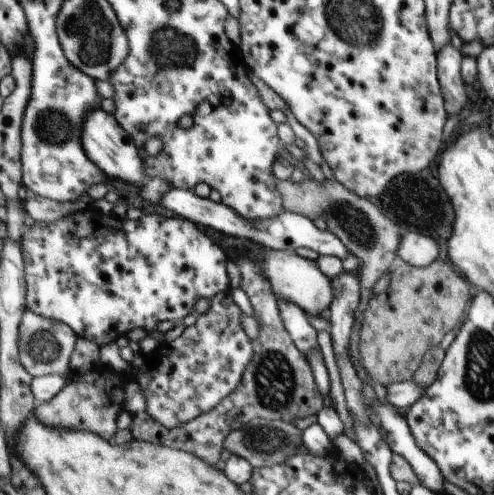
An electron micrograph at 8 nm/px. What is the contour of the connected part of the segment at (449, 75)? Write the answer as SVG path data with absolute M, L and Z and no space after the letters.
M450 44L443 46L438 54L438 78L442 84L443 98L446 100L446 110L451 116L457 116L465 109L467 100L460 75L462 55L460 50L456 50Z

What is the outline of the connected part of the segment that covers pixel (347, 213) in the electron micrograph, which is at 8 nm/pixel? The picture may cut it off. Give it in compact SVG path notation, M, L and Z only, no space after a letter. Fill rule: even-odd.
M303 177L299 184L293 182L279 181L277 182L278 191L282 194L283 208L286 212L299 214L313 220L323 220L326 230L335 234L344 244L344 247L353 256L359 258L360 263L356 270L359 283L359 303L354 312L353 325L349 334L349 354L355 358L358 365L361 366L359 360L359 333L360 323L362 323L363 312L367 306L368 299L371 297L371 288L373 284L386 272L391 272L399 259L397 257L397 246L399 246L399 237L402 232L399 228L387 220L374 203L368 198L361 198L359 195L353 194L350 190L345 190L337 180L324 180L323 184L309 180Z

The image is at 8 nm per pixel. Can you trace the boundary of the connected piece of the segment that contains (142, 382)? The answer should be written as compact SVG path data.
M231 292L218 293L208 303L207 311L196 315L195 323L185 327L180 336L171 342L160 342L144 354L143 362L136 368L139 374L131 377L145 399L147 416L165 429L185 425L235 392L243 370L254 356L251 340L240 325L241 310L233 302Z

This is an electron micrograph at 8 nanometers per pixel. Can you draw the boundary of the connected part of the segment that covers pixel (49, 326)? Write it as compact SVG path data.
M25 309L19 328L17 328L17 348L18 359L23 370L32 376L32 378L40 376L61 376L61 378L69 378L71 370L69 370L69 356L73 352L73 345L77 339L76 334L62 322L43 318L33 314L30 310Z

